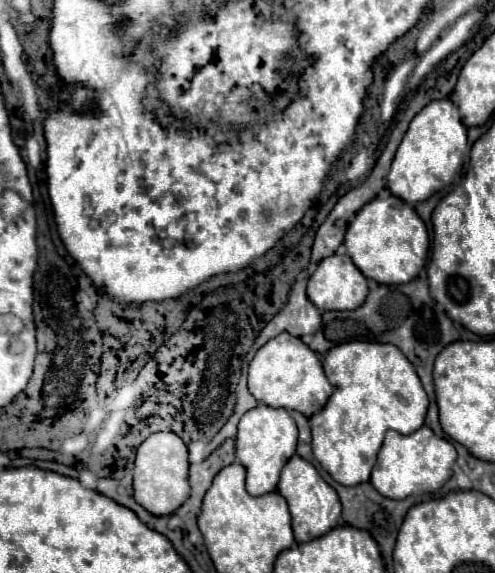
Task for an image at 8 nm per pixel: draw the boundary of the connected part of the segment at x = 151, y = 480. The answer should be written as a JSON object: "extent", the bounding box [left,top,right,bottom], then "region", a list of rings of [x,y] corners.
{"extent":[134,432,190,516],"region":[[[174,432],[150,434],[136,452],[134,464],[134,498],[154,516],[174,514],[190,496],[188,484],[188,448]]]}

